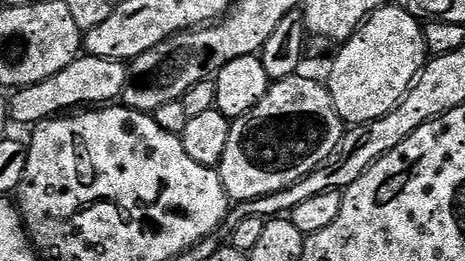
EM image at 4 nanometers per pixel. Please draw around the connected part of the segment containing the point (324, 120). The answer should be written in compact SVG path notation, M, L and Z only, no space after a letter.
M297 74L275 81L264 95L264 101L253 112L247 112L232 121L230 142L218 166L220 181L229 201L247 202L278 194L280 190L286 190L300 180L305 180L311 172L323 168L339 153L346 135L344 119L334 106L334 98L328 92L327 83L320 81L319 84L304 75Z

